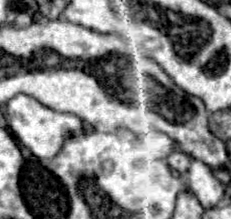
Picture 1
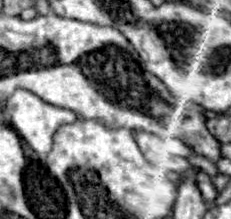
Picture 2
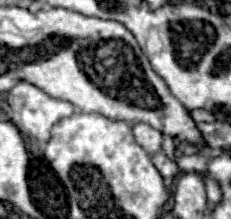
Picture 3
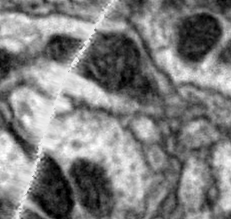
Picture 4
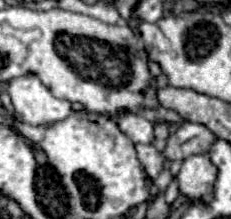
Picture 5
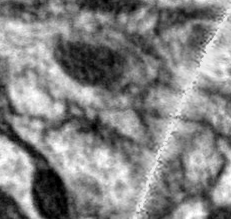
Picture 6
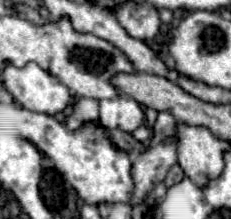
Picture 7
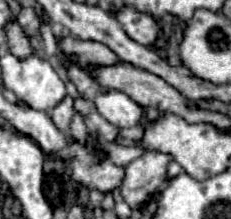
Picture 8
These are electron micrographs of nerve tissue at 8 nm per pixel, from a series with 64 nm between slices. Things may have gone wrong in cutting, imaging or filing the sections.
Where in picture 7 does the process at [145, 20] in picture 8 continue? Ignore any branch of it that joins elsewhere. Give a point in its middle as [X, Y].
[143, 21]

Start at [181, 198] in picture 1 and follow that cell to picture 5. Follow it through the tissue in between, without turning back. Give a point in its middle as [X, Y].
[198, 177]

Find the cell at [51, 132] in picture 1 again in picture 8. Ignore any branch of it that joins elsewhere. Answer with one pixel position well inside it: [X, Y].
[34, 82]

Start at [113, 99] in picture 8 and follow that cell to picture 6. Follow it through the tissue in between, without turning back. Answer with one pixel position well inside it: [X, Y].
[126, 125]

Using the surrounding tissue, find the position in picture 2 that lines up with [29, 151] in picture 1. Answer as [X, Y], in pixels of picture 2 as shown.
[28, 149]

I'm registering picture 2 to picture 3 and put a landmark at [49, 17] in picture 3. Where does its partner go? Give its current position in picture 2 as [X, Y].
[48, 21]

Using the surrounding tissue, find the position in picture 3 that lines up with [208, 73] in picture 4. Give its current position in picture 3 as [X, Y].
[207, 77]

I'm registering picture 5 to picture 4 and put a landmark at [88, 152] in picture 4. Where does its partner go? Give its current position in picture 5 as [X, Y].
[87, 156]

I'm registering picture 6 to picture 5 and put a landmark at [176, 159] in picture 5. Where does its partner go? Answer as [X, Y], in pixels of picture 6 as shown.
[176, 154]

